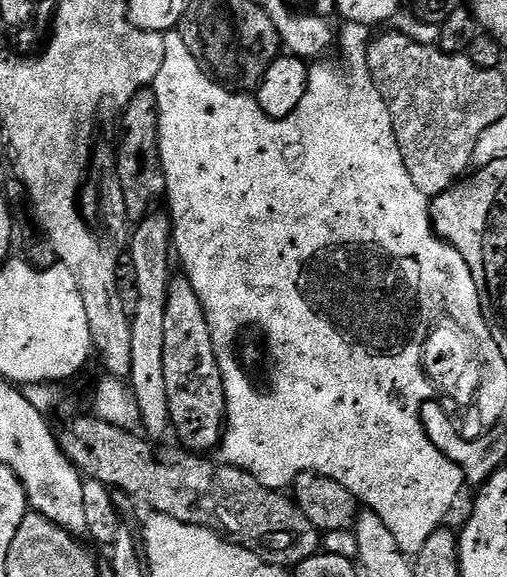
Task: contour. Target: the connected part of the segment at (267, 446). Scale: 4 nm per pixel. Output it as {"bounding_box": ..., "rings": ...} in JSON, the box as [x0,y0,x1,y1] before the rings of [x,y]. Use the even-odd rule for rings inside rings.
{"bounding_box":[154,22,489,552],"rings":[[[344,22],[341,27],[338,30],[338,50],[340,46],[340,54],[345,62],[344,70],[340,66],[331,66],[328,60],[317,61],[308,71],[308,87],[306,96],[302,96],[302,104],[298,104],[298,108],[294,108],[294,112],[285,118],[267,118],[251,93],[233,92],[227,86],[221,86],[198,63],[193,62],[190,48],[184,46],[184,41],[179,36],[167,39],[168,54],[162,60],[162,72],[158,72],[154,83],[166,203],[168,202],[167,209],[172,220],[174,254],[179,265],[180,262],[184,265],[183,273],[190,280],[194,292],[198,292],[198,300],[204,305],[224,381],[226,421],[224,436],[218,447],[219,461],[250,472],[255,480],[276,491],[283,491],[286,486],[291,487],[297,476],[305,472],[326,476],[331,482],[347,488],[367,509],[375,510],[378,516],[382,516],[386,528],[394,532],[394,540],[398,540],[401,550],[415,552],[422,548],[422,544],[426,544],[435,530],[441,529],[443,522],[440,521],[455,504],[460,489],[465,489],[466,486],[464,473],[458,464],[442,456],[442,452],[430,444],[420,423],[424,389],[418,352],[421,351],[425,331],[426,307],[444,306],[446,312],[455,313],[457,318],[467,323],[471,331],[475,331],[475,335],[484,339],[489,339],[489,328],[480,307],[474,276],[466,260],[462,260],[457,250],[439,238],[432,229],[430,200],[418,192],[418,188],[414,188],[414,180],[410,180],[410,172],[406,172],[406,164],[394,136],[390,112],[368,74],[369,27],[353,22]],[[251,326],[257,326],[264,333],[268,358],[272,361],[272,379],[268,382],[265,394],[252,383],[251,376],[240,367],[240,362],[232,351],[240,333]]]}

